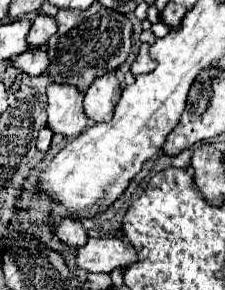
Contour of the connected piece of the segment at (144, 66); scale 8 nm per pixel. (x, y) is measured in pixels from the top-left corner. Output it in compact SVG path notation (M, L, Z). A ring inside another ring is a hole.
M142 44L142 48L140 48L140 52L138 52L138 56L136 56L136 60L132 62L132 74L144 74L144 72L150 72L154 66L156 66L156 62L150 58L150 54L148 54L148 50L150 50L150 44Z

